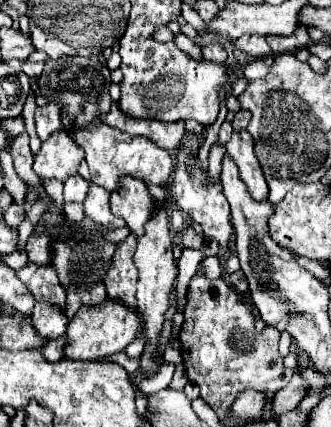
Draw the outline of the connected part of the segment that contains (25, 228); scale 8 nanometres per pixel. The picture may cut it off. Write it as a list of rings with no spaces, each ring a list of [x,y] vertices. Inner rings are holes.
[[[24,218],[24,220],[22,220],[22,224],[18,226],[19,232],[19,241],[17,244],[18,251],[25,251],[25,245],[27,243],[29,236],[32,233],[32,230],[34,230],[34,224],[32,224],[32,222],[28,220],[28,218]]]

